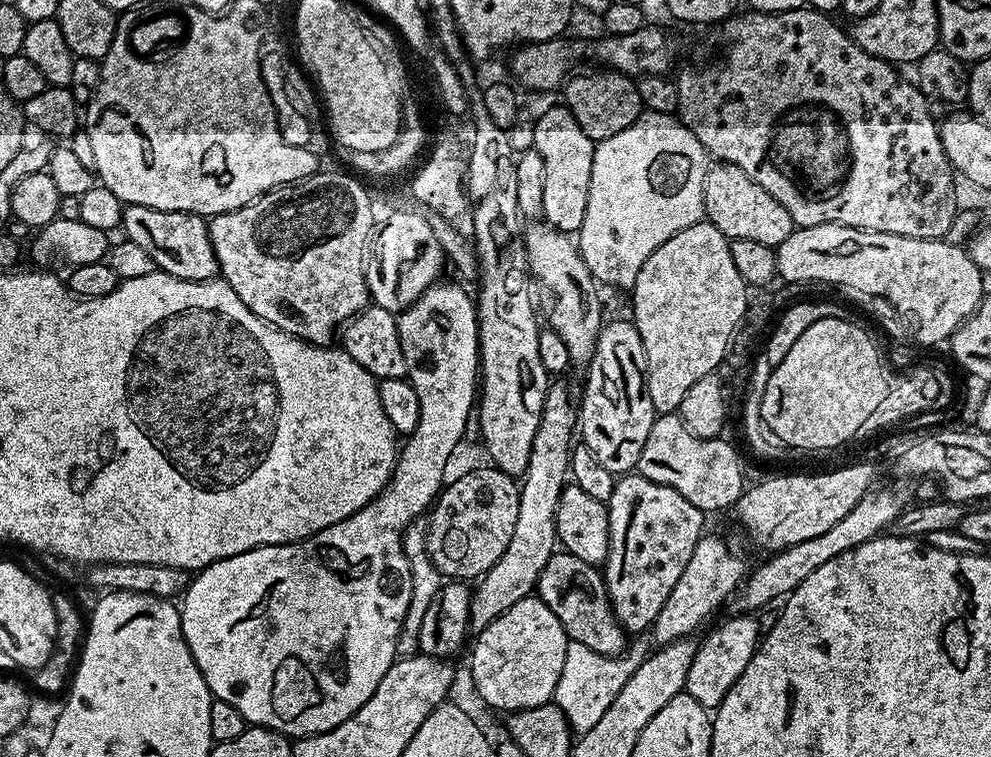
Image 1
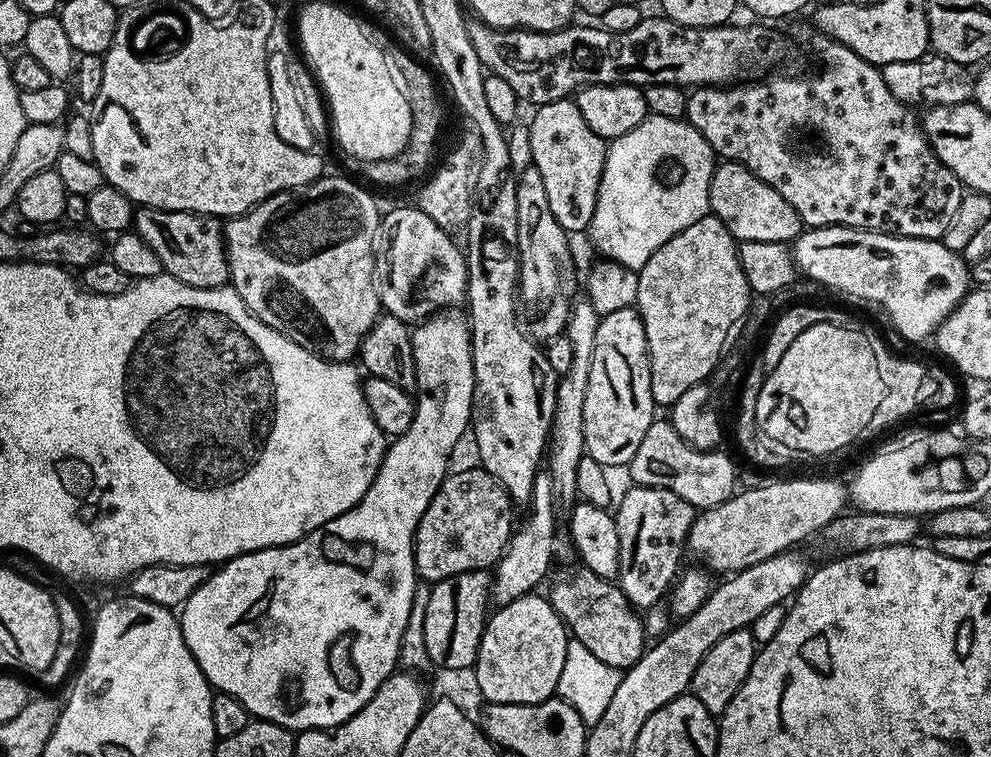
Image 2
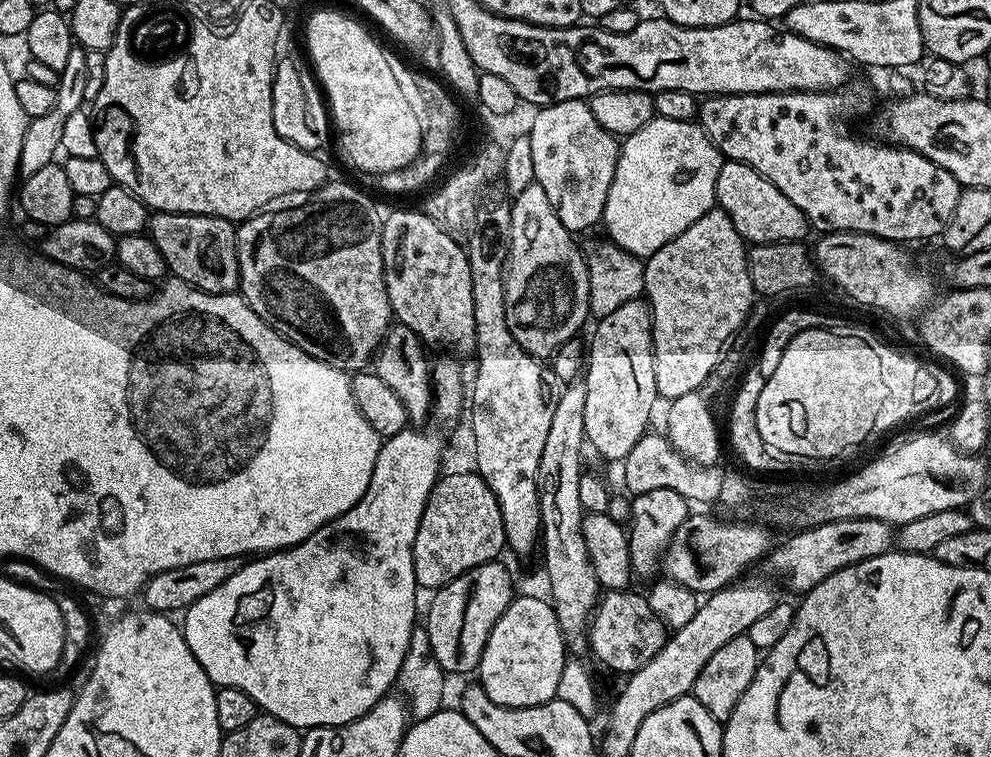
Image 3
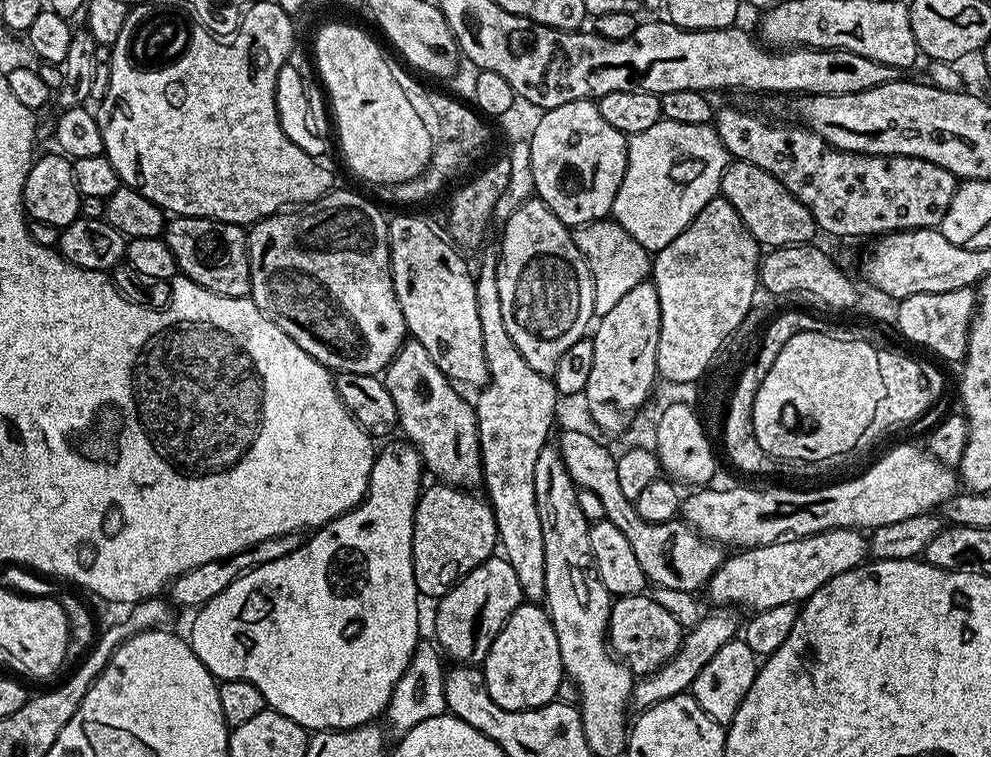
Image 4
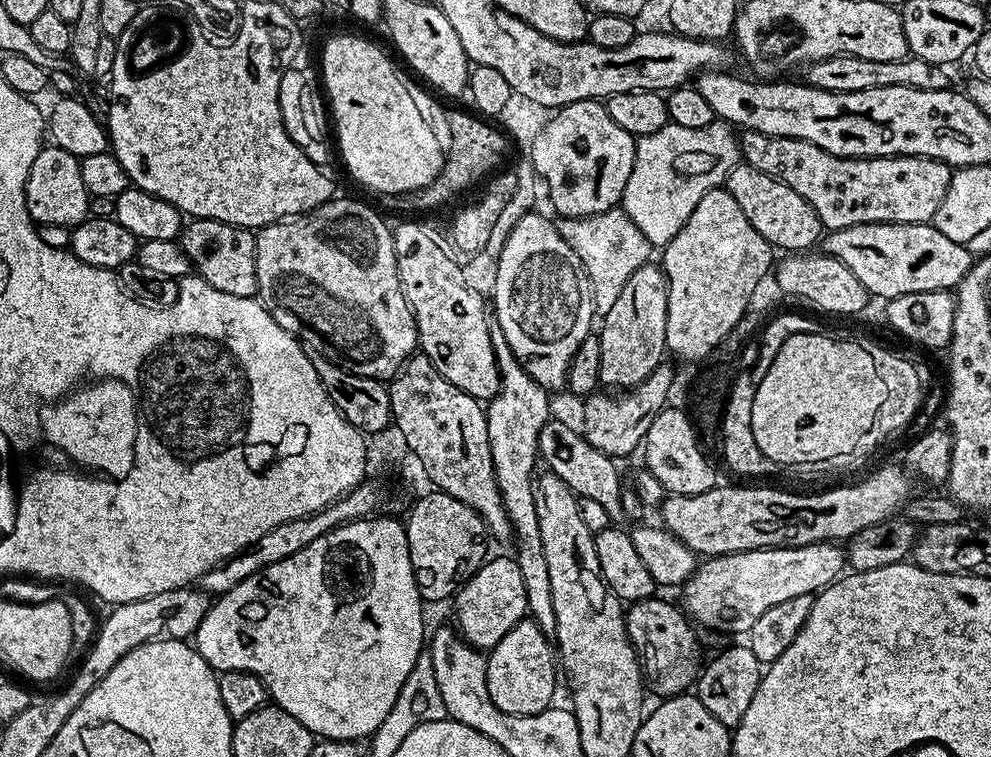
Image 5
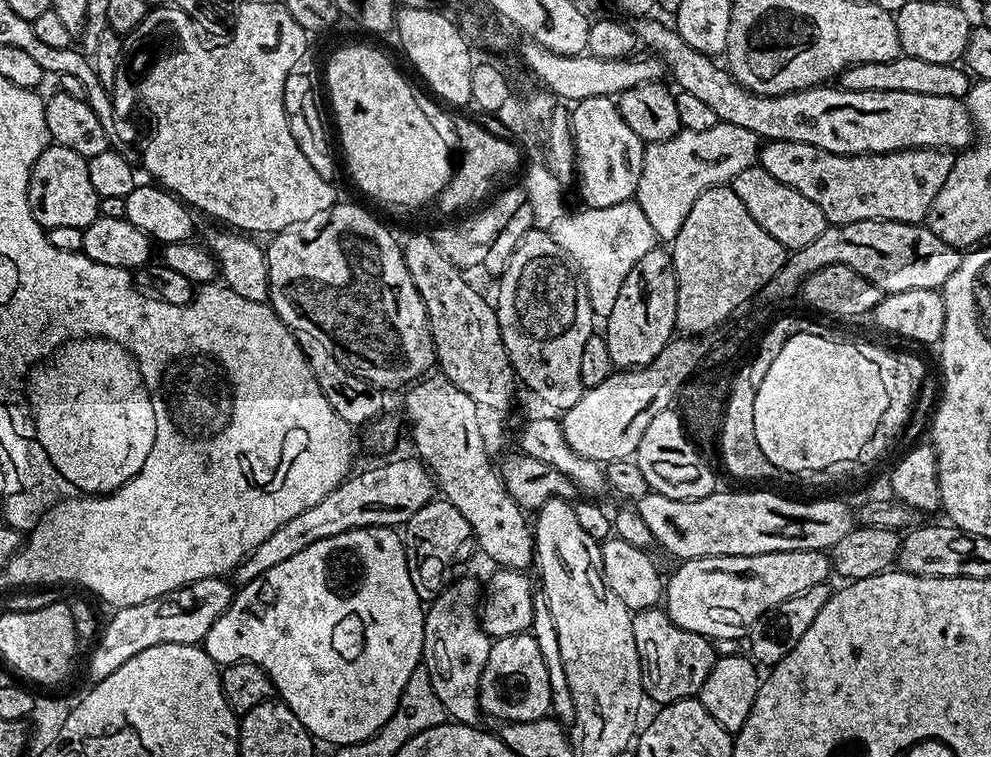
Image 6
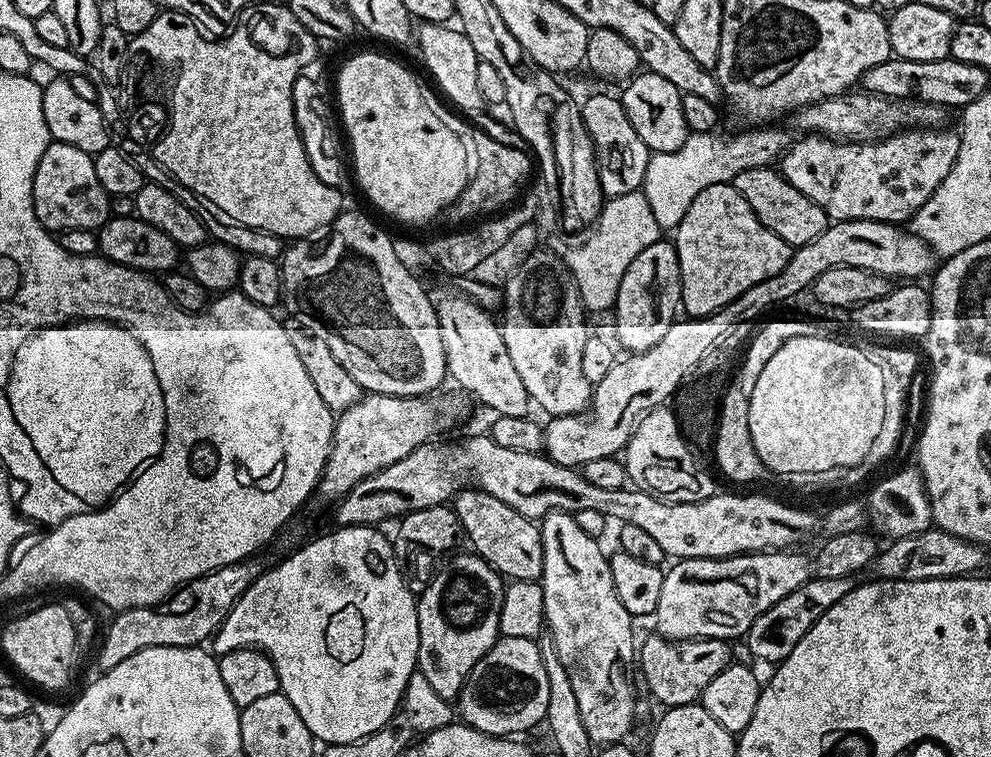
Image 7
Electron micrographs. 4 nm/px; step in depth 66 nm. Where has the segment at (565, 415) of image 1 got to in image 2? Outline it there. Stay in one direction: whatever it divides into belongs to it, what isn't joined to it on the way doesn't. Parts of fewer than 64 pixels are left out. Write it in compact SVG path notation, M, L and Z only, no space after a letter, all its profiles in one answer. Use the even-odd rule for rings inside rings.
M547 471L536 473L532 498L526 505L528 517L519 521L518 527L513 531L507 549L500 557L494 568L494 583L490 597L493 605L509 604L514 598L522 598L535 593L536 588L544 580L548 567L552 564L552 555L556 552L556 519L558 513L554 502L554 486L552 477Z

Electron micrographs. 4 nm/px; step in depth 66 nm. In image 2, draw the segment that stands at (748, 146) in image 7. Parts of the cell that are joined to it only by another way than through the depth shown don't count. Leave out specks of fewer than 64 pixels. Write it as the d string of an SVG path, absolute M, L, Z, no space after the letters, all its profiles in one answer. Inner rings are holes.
M650 114L641 124L634 126L630 134L622 134L622 138L611 141L590 225L592 244L600 251L599 255L633 270L646 266L654 250L670 242L670 238L686 230L686 226L694 226L698 218L709 215L710 178L717 163L706 138L702 138L687 119L658 118Z

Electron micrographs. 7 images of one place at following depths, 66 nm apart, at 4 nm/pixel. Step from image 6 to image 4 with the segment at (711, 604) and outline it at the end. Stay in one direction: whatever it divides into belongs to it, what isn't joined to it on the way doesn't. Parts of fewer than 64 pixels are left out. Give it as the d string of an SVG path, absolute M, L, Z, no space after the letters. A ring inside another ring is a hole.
M831 528L813 536L797 536L776 544L760 544L729 555L709 578L706 593L716 606L752 608L761 612L774 606L796 604L813 596L830 578L859 568L869 559L868 536L859 528Z

